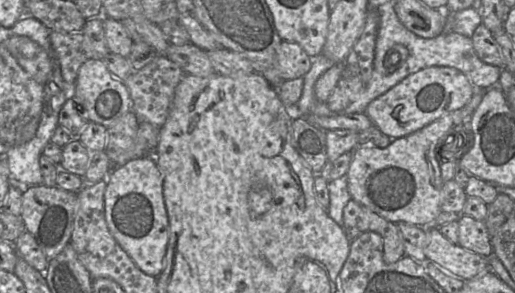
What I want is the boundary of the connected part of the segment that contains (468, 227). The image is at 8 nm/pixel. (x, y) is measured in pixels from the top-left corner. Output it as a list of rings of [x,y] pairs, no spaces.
[[[464,215],[458,220],[458,225],[457,244],[459,246],[486,258],[493,256],[493,249],[484,221]]]

